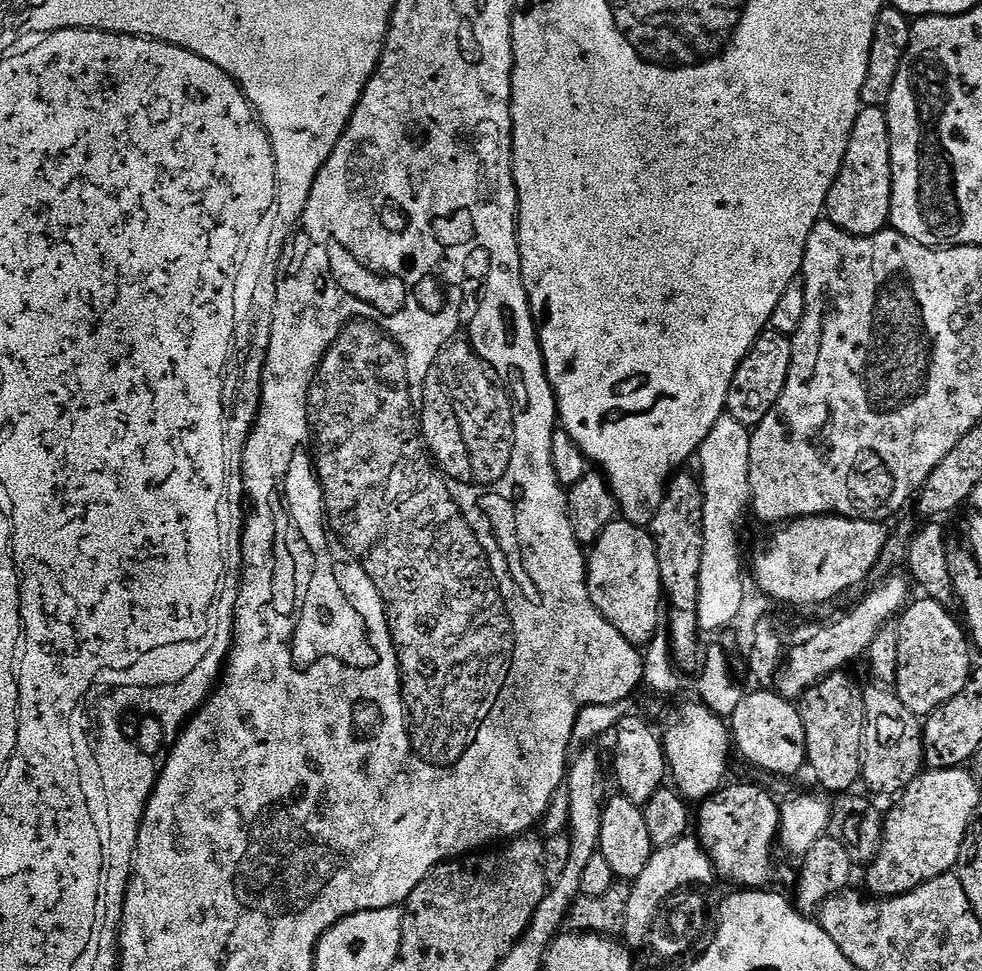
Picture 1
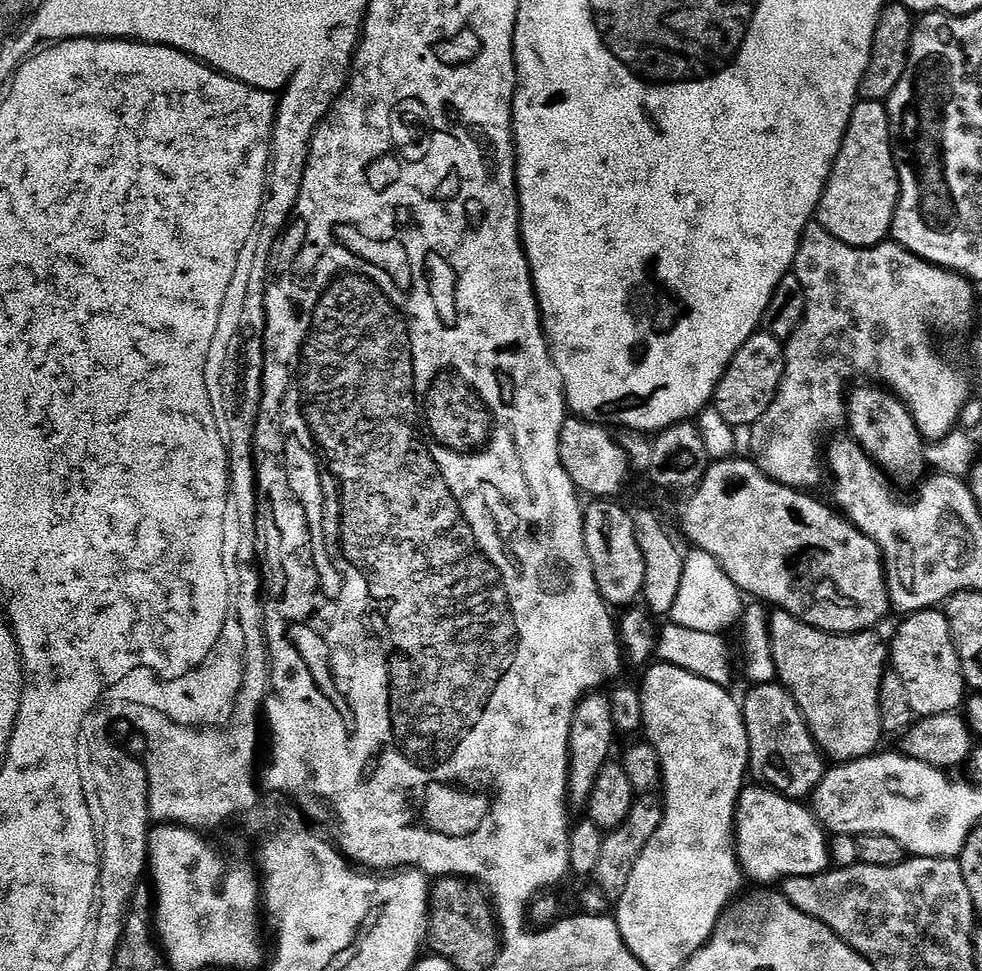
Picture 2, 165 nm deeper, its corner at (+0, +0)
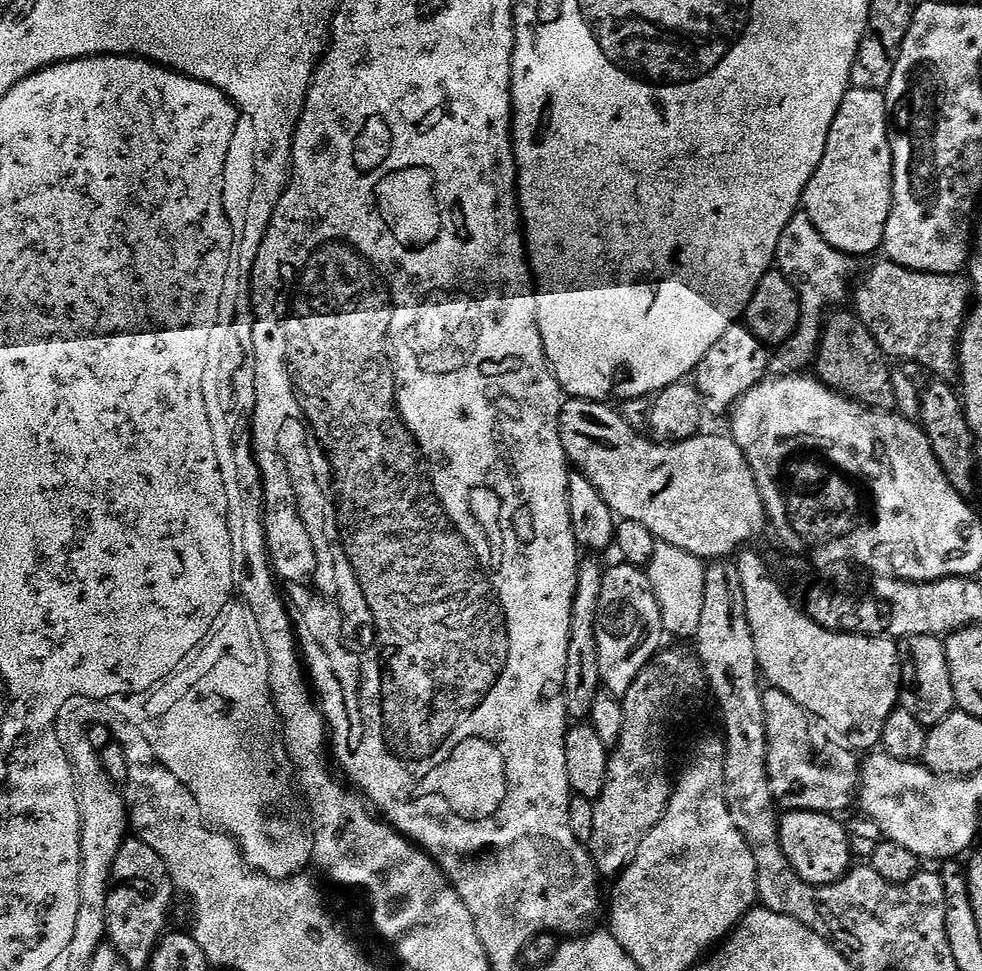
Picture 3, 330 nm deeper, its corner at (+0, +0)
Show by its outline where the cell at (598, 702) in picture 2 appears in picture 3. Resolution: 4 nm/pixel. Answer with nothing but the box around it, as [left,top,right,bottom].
[566,558,605,722]

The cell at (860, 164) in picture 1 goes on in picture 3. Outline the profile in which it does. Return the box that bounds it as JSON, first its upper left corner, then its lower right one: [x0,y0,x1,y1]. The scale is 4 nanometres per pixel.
[802,87,892,258]

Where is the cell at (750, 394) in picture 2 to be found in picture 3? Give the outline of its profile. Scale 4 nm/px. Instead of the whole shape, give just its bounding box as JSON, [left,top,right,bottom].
[694,322,770,417]

